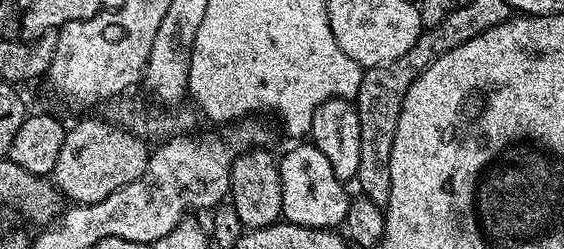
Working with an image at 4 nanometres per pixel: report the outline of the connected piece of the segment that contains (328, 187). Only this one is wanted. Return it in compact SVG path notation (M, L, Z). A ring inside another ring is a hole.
M296 142L283 157L279 157L280 177L282 178L282 216L287 223L307 228L327 228L336 230L343 225L350 195L345 181L334 178L334 170L326 154L311 142Z

